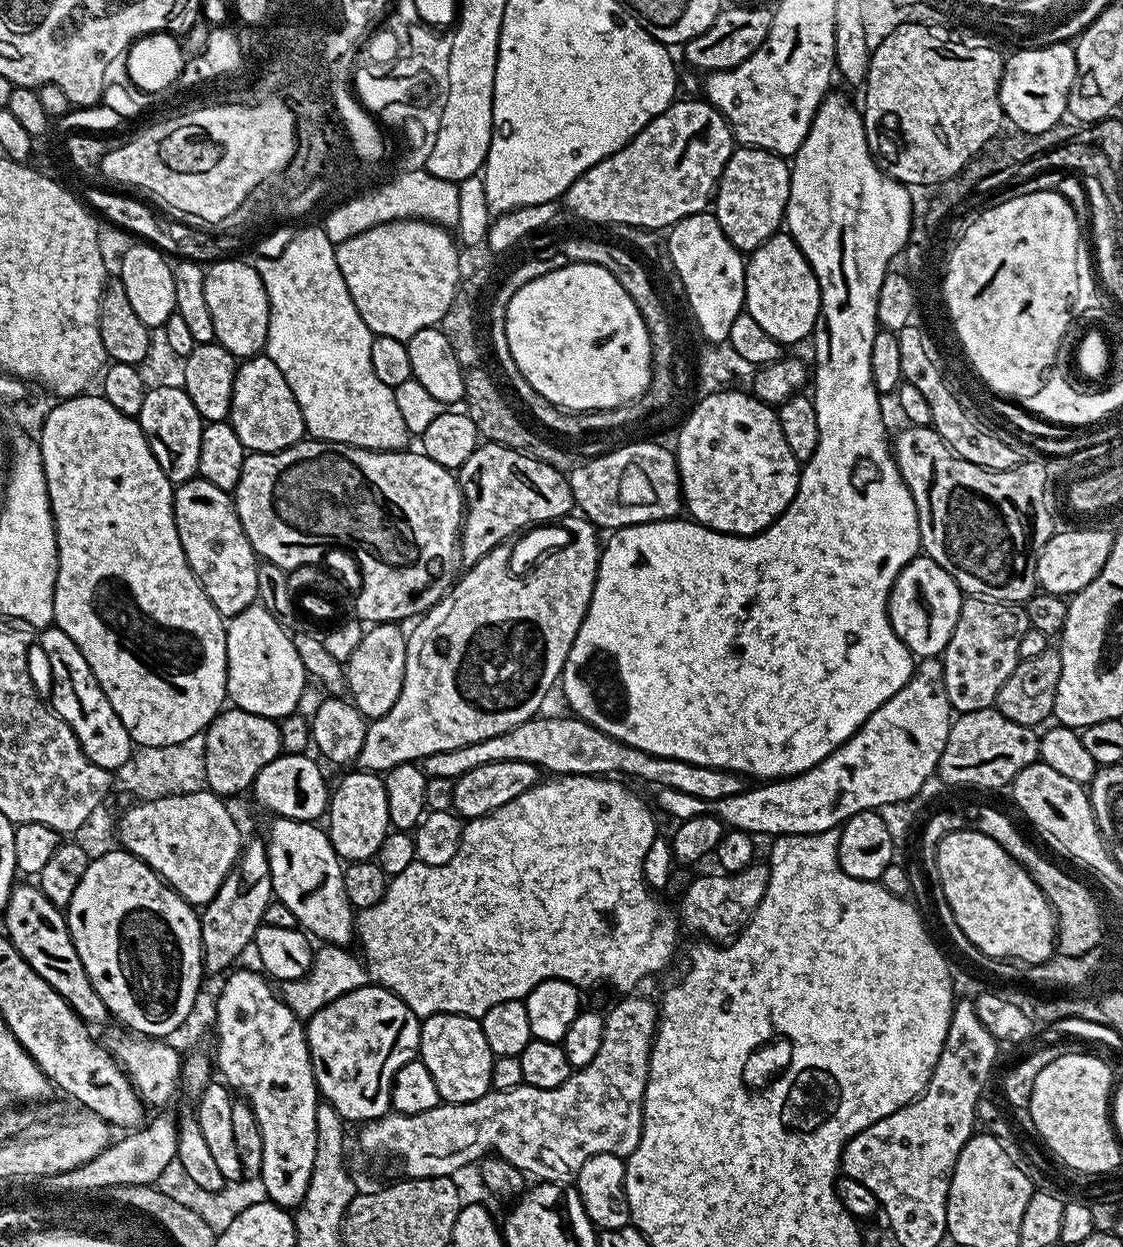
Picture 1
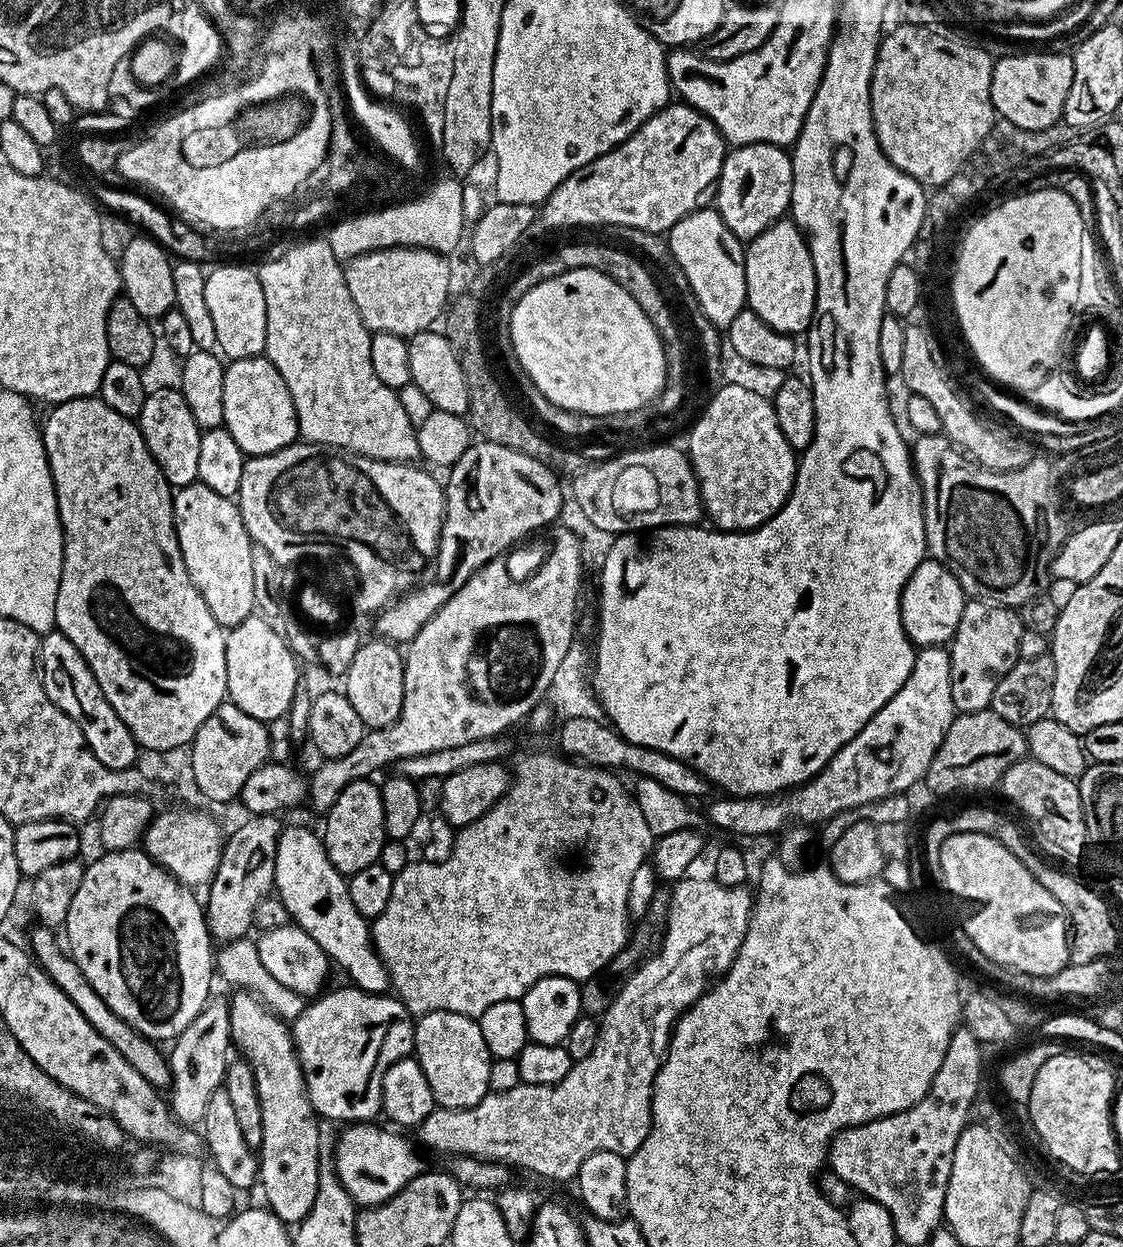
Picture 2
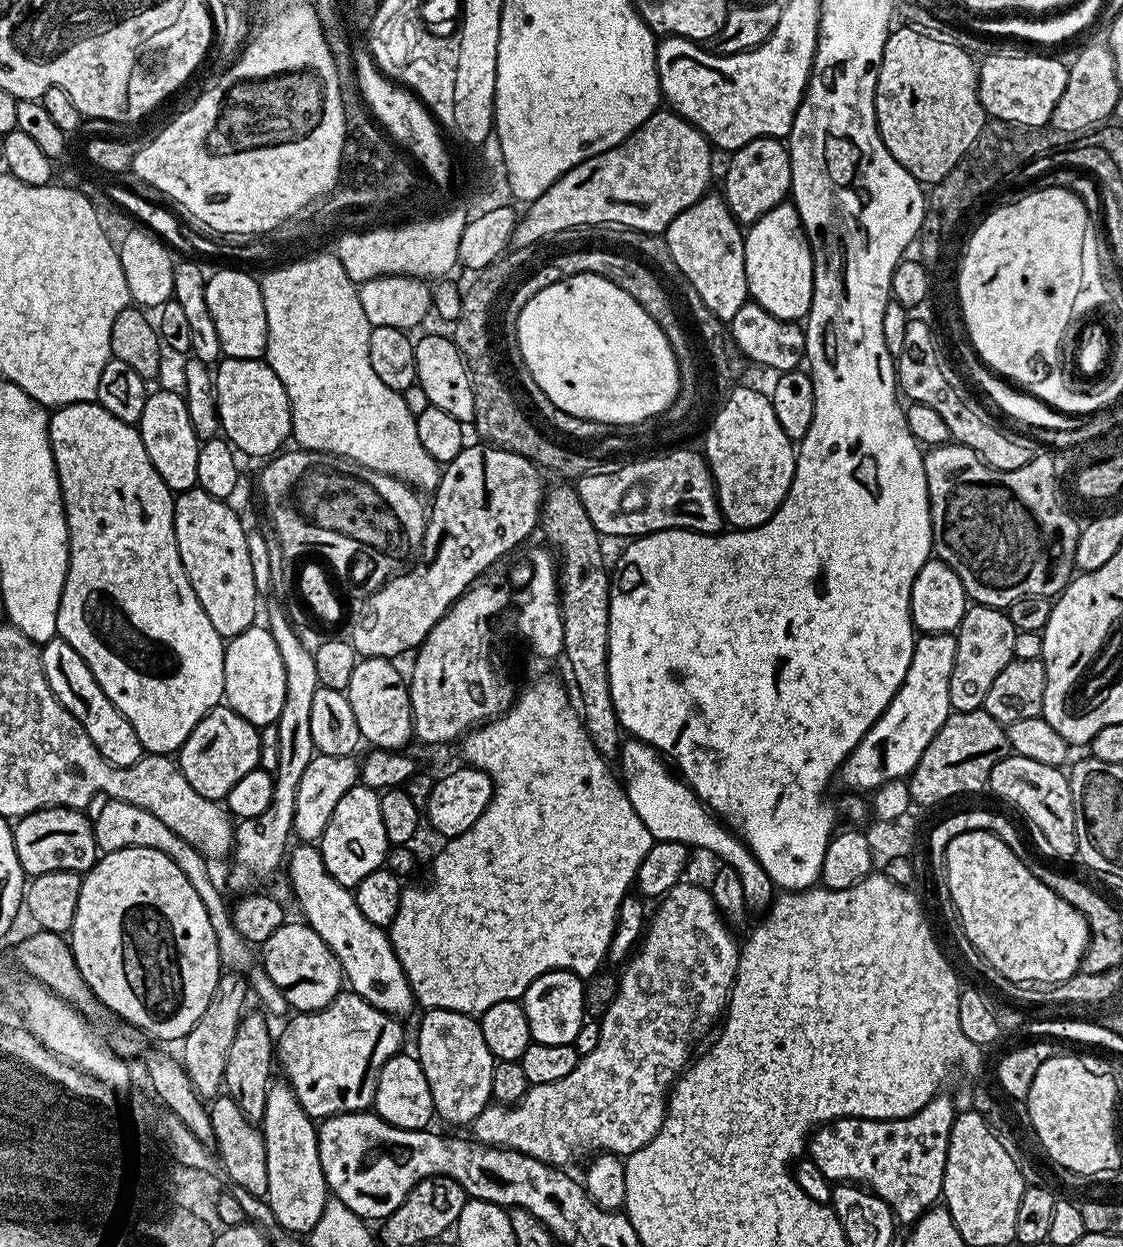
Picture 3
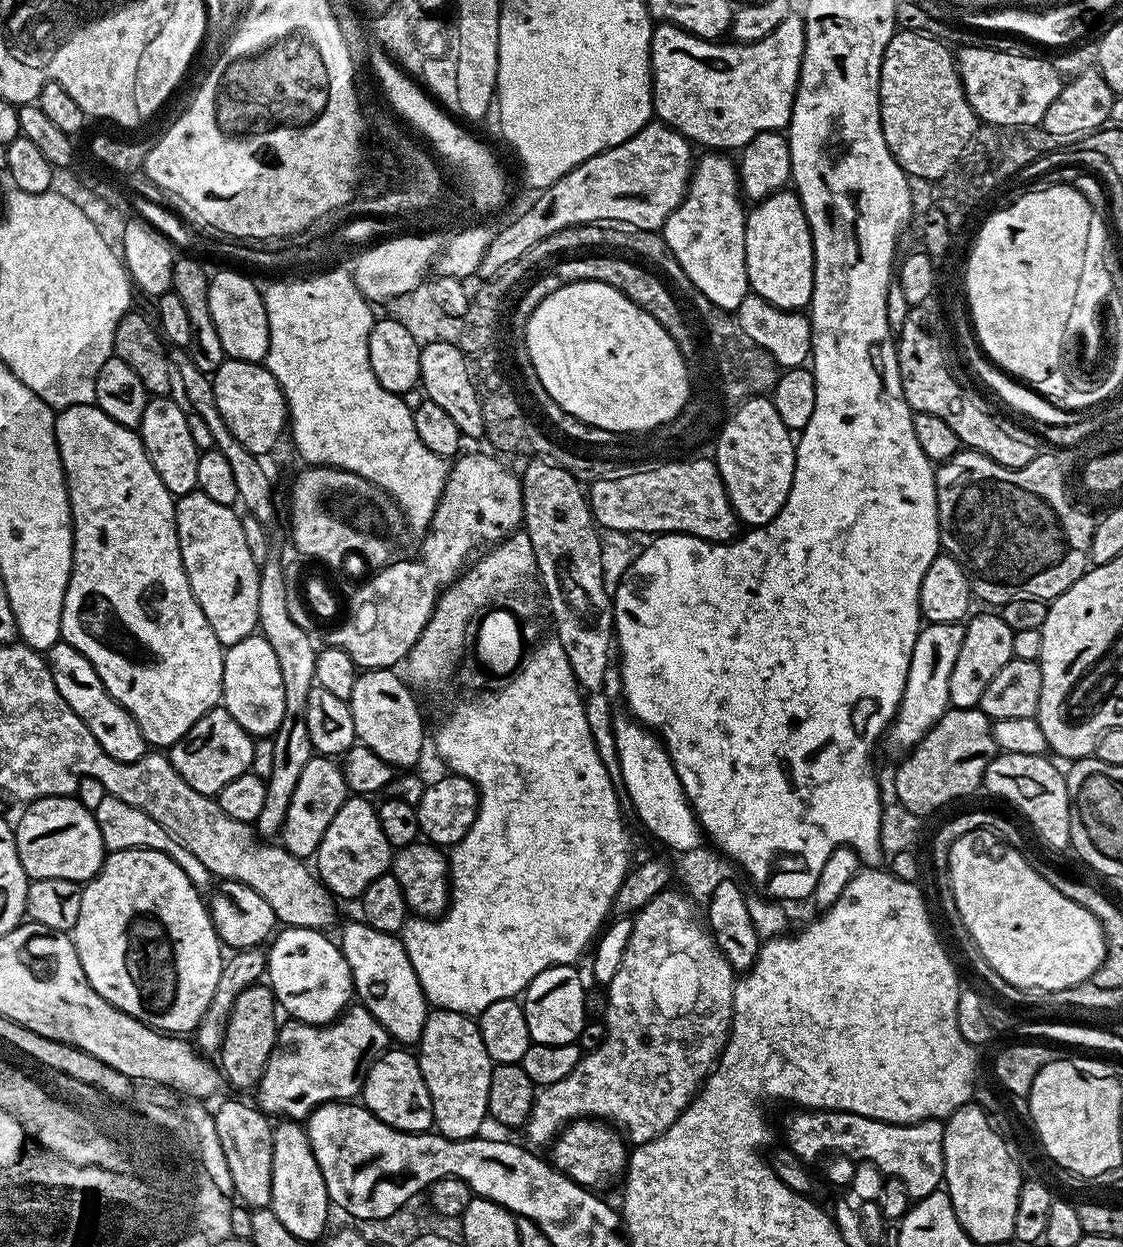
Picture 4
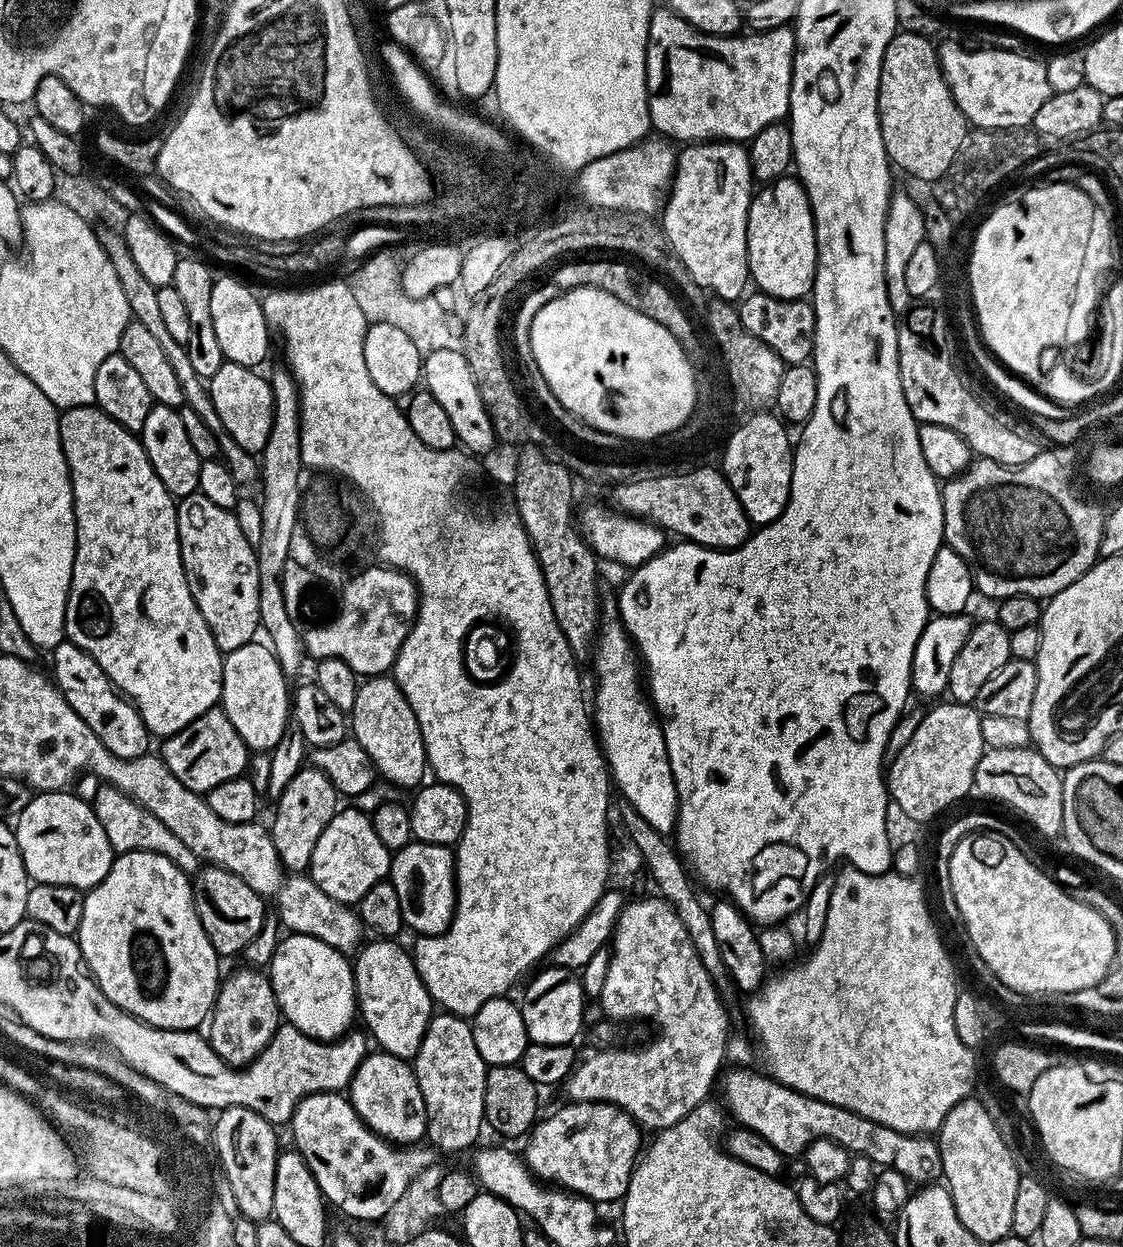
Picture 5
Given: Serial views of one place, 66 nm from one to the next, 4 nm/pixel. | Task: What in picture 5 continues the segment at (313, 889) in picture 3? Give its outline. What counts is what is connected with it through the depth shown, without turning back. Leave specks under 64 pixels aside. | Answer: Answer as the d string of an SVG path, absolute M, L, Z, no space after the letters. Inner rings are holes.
M376 938L373 939L373 941L373 944L365 943L363 947L361 947L360 951L355 953L354 956L354 979L356 981L356 1003L358 1005L358 1016L361 1021L364 1019L365 1026L363 1025L363 1027L370 1033L371 1039L375 1041L375 1043L376 1040L378 1043L380 1043L377 1045L379 1045L383 1051L389 1052L390 1055L396 1056L400 1060L411 1061L413 1057L415 1057L416 1051L418 1051L418 1049L422 1046L422 1038L428 1029L428 1021L431 1020L434 1015L434 1005L432 1003L432 999L428 996L428 991L422 982L422 978L418 974L415 959L413 959L413 957L410 955L409 949L407 952L402 945L396 944L400 942L397 942L392 938Z

